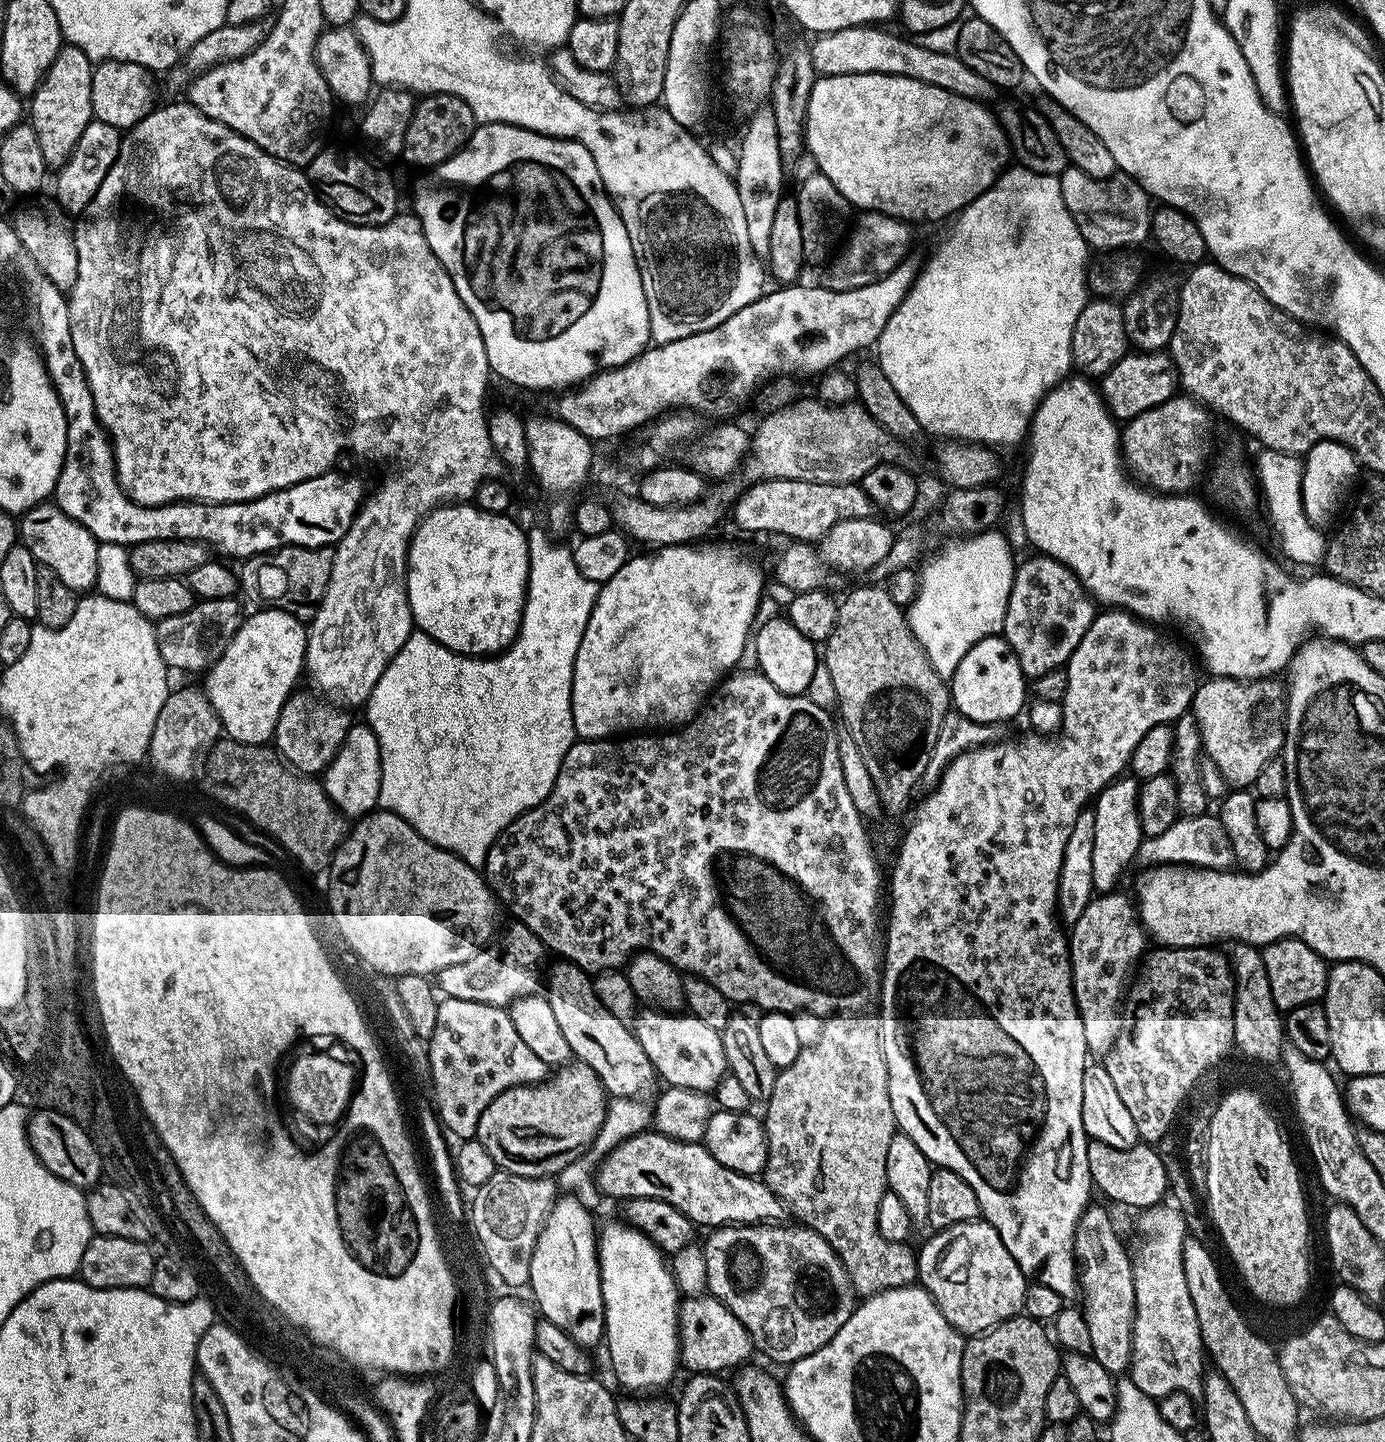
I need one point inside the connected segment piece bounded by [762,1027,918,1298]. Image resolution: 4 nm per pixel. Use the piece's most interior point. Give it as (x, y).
(829, 1122)

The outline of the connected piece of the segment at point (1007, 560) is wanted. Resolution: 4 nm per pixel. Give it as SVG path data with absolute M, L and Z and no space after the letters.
M1000 530L952 538L941 544L944 545L932 557L929 555L919 565L916 596L907 606L906 615L914 638L922 646L926 658L930 658L930 666L934 666L936 673L948 682L951 681L954 670L958 670L958 662L966 658L966 654L973 646L982 642L982 638L1003 633L1006 606L1010 602L1010 590L1016 577L1017 561L1012 560L1012 548Z

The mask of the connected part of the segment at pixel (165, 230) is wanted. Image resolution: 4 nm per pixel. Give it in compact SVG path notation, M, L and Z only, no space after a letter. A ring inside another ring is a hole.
M181 102L164 104L161 108L160 105L153 107L148 116L142 118L142 122L127 129L120 141L118 158L114 166L110 166L110 174L102 178L98 194L94 194L90 206L86 206L86 210L75 221L74 231L78 246L78 278L66 296L74 354L78 354L78 362L82 362L82 370L94 398L96 417L112 442L118 482L134 502L154 506L175 504L178 500L207 500L213 504L256 500L268 492L278 492L282 488L322 475L335 465L332 463L347 448L364 460L393 460L396 463L397 472L390 473L381 482L380 489L361 503L350 530L344 536L343 546L335 549L330 582L326 586L326 594L315 605L316 617L312 624L310 620L308 645L304 655L306 676L312 679L311 687L323 699L349 709L359 704L360 707L367 705L374 686L378 686L378 678L382 678L382 670L390 666L394 654L402 650L402 642L406 642L406 638L410 638L414 631L408 601L408 544L416 533L416 527L436 508L471 501L482 484L499 477L502 472L500 459L490 442L488 417L484 408L484 395L488 392L490 377L486 346L482 342L478 322L474 322L470 310L466 310L462 298L458 298L458 290L454 290L454 282L442 262L438 262L434 250L430 250L430 242L426 242L419 218L414 214L397 214L390 222L373 228L346 222L324 203L312 187L312 181L299 167L283 164L245 136L229 130L222 122L214 122L192 104ZM290 232L312 232L308 238L310 254L322 250L320 246L332 246L330 250L336 250L338 244L340 280L332 280L330 274L324 274L320 270L320 260L316 262L314 256L306 254L304 238ZM284 236L292 242L286 254L298 260L300 272L284 274ZM316 274L320 274L318 284L316 280L298 284L300 276L316 278ZM282 290L290 290L292 294L288 296L296 296L296 300L288 300L286 304L282 302L280 306L280 298L276 294L282 294ZM292 306L298 312L298 306L302 306L304 314L288 314Z

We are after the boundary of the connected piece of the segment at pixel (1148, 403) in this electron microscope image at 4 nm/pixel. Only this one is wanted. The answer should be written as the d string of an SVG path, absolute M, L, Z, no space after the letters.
M1129 351L1128 355L1118 361L1104 376L1099 377L1098 391L1108 412L1118 422L1127 422L1138 418L1146 410L1162 406L1162 402L1171 400L1178 392L1176 364L1167 351L1137 352Z

